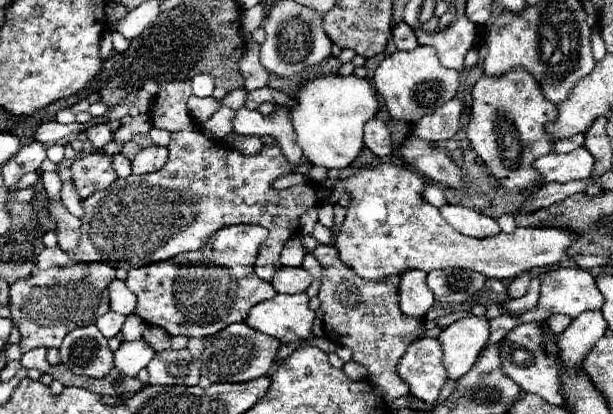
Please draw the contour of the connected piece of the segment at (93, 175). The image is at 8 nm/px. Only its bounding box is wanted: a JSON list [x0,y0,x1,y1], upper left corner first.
[70,154,118,198]

